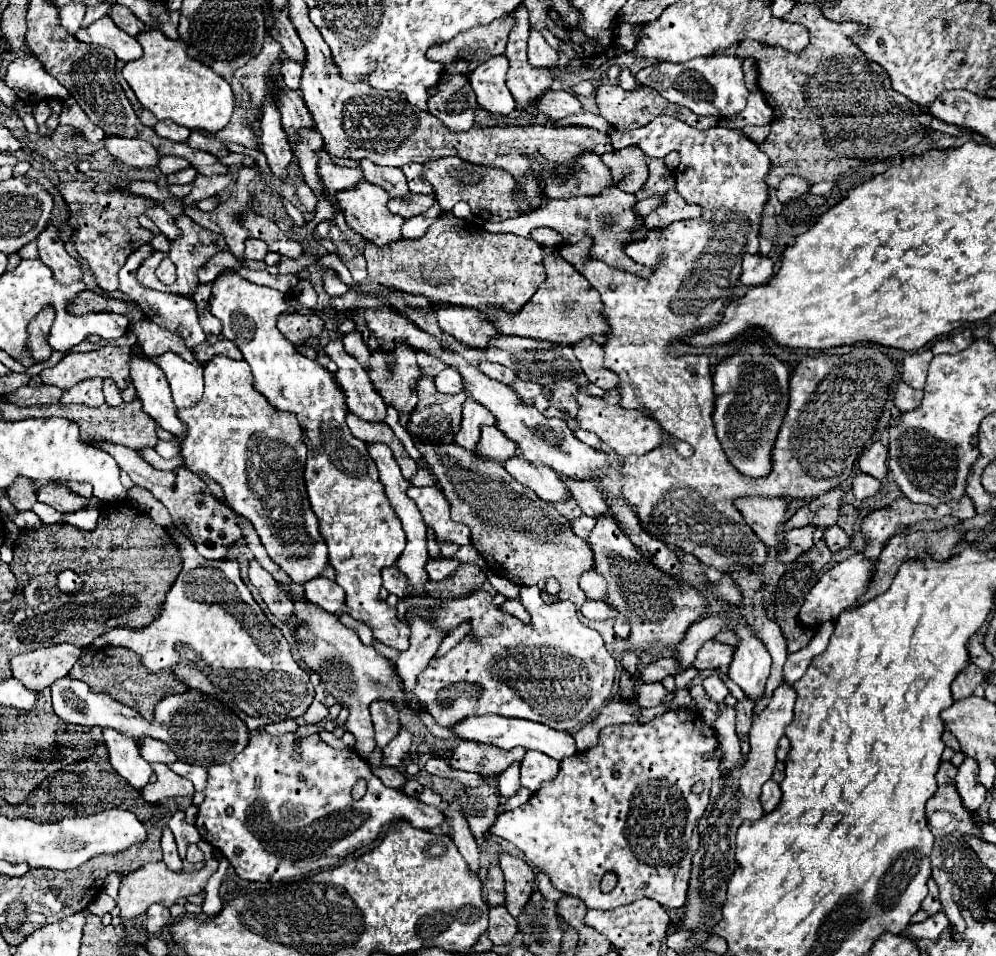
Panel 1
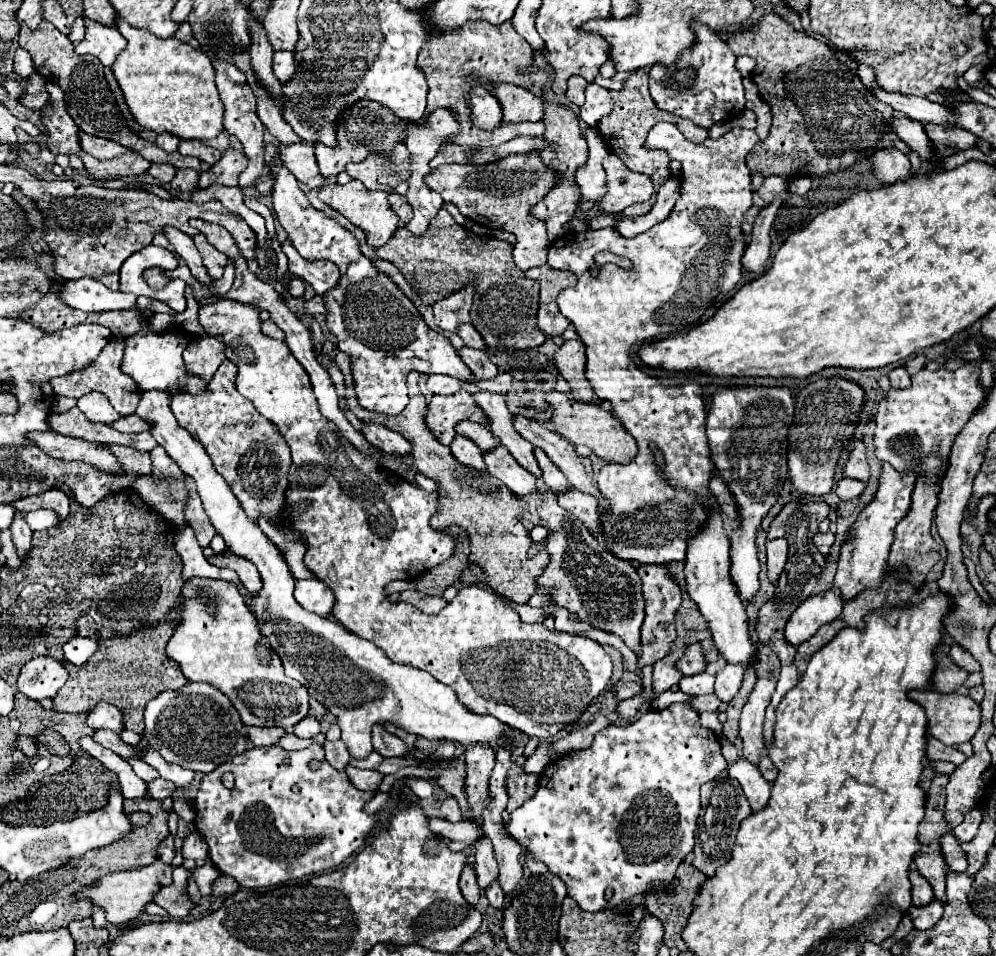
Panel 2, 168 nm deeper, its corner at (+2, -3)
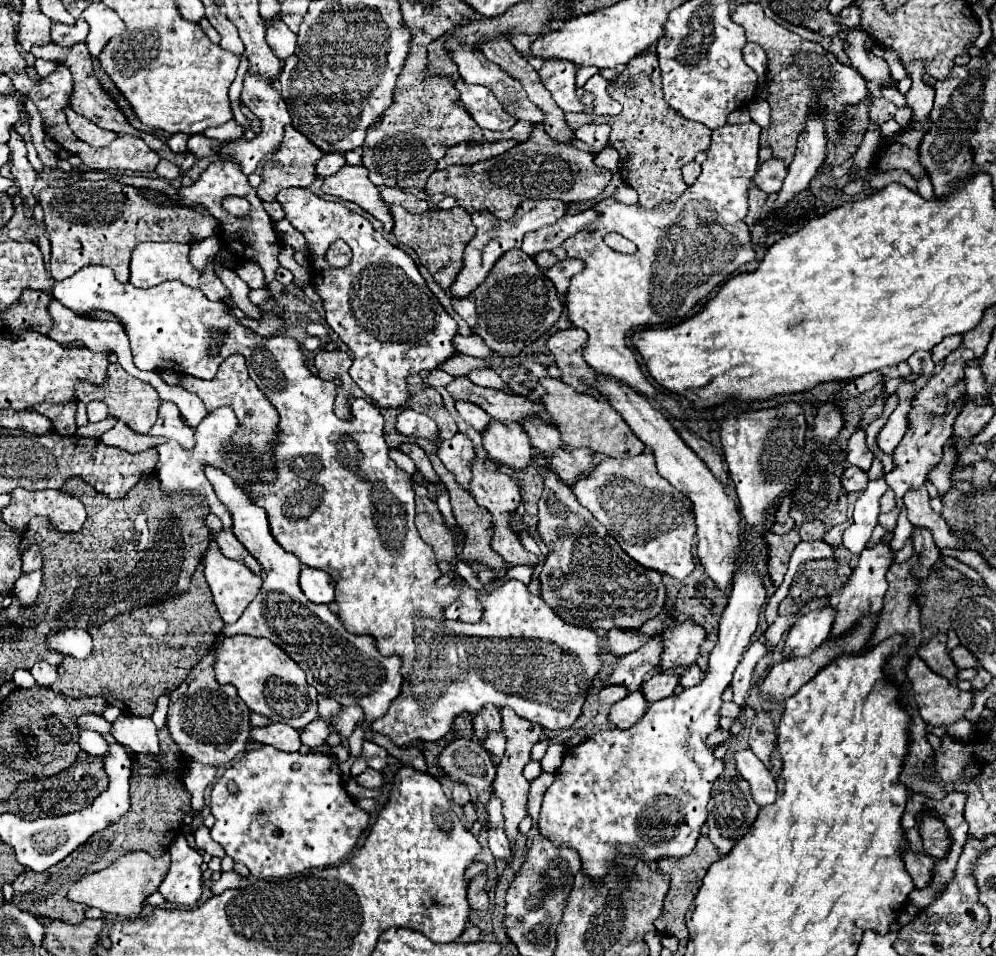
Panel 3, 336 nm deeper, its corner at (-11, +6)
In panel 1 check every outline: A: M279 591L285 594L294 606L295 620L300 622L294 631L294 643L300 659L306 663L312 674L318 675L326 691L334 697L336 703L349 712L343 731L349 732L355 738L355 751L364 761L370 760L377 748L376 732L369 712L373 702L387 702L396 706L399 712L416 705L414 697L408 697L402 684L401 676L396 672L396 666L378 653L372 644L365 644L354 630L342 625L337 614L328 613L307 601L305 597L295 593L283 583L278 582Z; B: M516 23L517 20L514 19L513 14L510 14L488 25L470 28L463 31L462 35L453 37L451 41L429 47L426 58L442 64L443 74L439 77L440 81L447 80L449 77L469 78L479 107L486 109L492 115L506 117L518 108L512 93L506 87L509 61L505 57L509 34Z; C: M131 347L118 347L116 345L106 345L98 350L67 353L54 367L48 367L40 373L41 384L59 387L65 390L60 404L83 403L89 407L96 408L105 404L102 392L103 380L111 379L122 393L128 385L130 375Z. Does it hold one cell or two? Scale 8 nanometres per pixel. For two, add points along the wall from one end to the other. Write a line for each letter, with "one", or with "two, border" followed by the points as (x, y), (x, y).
A: one
B: two, border (504, 56), (497, 55), (488, 58), (469, 77)
C: two, border (101, 381), (80, 381), (65, 390)

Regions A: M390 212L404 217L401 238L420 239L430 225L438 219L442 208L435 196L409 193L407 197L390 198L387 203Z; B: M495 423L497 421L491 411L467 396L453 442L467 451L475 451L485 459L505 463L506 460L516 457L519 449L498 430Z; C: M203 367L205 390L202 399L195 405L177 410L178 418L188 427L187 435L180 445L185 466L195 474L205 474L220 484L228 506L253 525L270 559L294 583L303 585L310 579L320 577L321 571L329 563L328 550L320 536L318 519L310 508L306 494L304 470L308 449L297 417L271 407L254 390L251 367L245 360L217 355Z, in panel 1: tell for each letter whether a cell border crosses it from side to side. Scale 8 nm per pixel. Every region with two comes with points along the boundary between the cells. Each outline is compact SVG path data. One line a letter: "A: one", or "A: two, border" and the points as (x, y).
A: two, border (435, 200), (423, 212), (405, 219)
B: two, border (494, 426), (485, 425), (480, 429), (476, 450)
C: one

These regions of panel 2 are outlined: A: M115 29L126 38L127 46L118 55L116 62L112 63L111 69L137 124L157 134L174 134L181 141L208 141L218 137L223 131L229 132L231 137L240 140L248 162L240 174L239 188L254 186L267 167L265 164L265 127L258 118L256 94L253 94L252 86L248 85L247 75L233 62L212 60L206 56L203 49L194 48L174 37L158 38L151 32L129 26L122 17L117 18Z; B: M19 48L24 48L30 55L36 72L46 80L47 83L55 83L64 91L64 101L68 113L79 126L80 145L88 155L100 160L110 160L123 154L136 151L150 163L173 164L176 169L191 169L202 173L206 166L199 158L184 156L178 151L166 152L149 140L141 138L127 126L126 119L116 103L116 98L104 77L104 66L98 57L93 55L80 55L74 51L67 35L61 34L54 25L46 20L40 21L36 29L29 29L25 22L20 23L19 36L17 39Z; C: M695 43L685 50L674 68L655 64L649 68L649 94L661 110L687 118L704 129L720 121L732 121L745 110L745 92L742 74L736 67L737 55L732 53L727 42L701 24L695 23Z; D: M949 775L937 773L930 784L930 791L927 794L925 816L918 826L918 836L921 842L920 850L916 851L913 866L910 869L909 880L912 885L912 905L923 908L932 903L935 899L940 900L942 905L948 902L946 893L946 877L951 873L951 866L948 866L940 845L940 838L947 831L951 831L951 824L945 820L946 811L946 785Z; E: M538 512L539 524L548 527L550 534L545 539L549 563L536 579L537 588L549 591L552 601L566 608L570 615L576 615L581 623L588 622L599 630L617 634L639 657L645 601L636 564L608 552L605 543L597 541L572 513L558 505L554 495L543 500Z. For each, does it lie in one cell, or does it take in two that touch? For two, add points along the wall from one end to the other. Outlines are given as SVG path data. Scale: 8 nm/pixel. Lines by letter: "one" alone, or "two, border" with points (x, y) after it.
A: two, border (212, 60), (215, 86), (224, 106), (222, 125), (225, 130)
B: two, border (80, 132), (84, 131), (93, 135), (103, 136), (125, 145), (132, 151)
C: one
D: two, border (914, 864), (917, 871), (932, 888), (935, 898)
E: one

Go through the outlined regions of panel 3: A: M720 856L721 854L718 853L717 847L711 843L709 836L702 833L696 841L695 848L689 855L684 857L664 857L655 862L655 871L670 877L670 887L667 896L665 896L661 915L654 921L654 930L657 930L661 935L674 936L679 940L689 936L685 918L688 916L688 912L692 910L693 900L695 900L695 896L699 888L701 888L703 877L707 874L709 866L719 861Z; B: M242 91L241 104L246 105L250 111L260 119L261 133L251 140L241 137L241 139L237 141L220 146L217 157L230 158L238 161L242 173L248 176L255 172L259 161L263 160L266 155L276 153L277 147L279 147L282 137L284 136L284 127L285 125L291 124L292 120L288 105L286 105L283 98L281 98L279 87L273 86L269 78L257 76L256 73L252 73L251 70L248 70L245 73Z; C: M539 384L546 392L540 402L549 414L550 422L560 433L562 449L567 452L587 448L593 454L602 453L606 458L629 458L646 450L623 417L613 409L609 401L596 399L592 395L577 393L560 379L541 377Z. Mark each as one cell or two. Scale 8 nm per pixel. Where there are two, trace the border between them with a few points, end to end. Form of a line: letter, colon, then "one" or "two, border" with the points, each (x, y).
A: one
B: one
C: one

